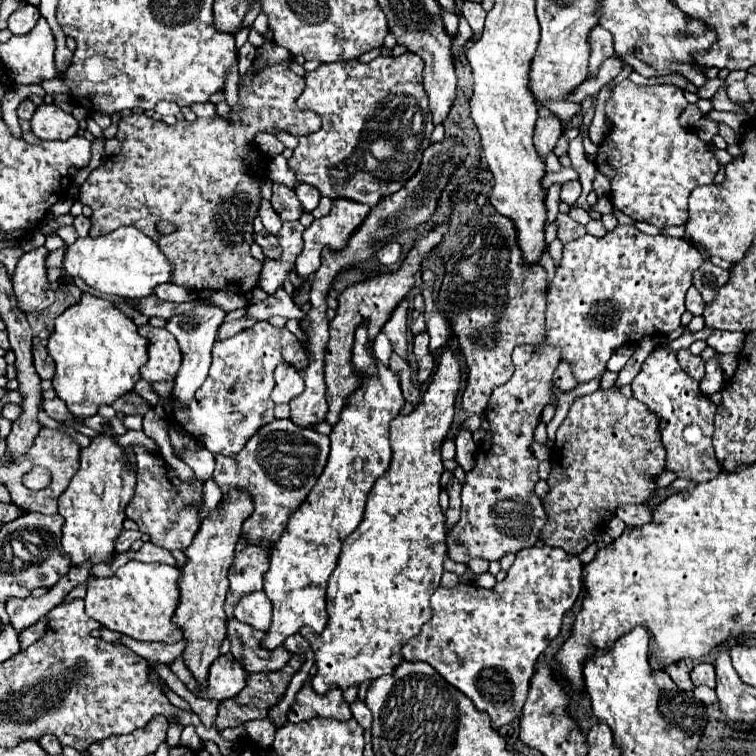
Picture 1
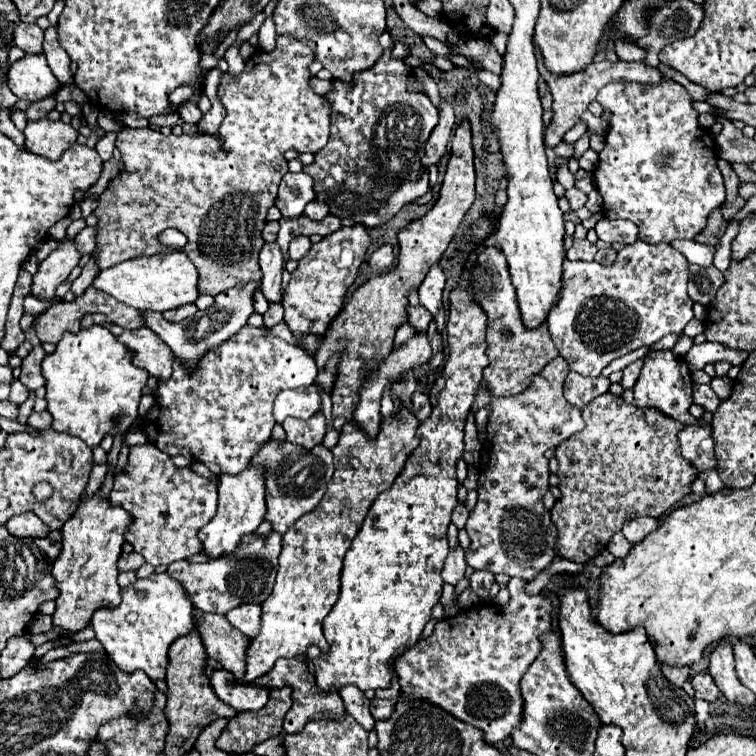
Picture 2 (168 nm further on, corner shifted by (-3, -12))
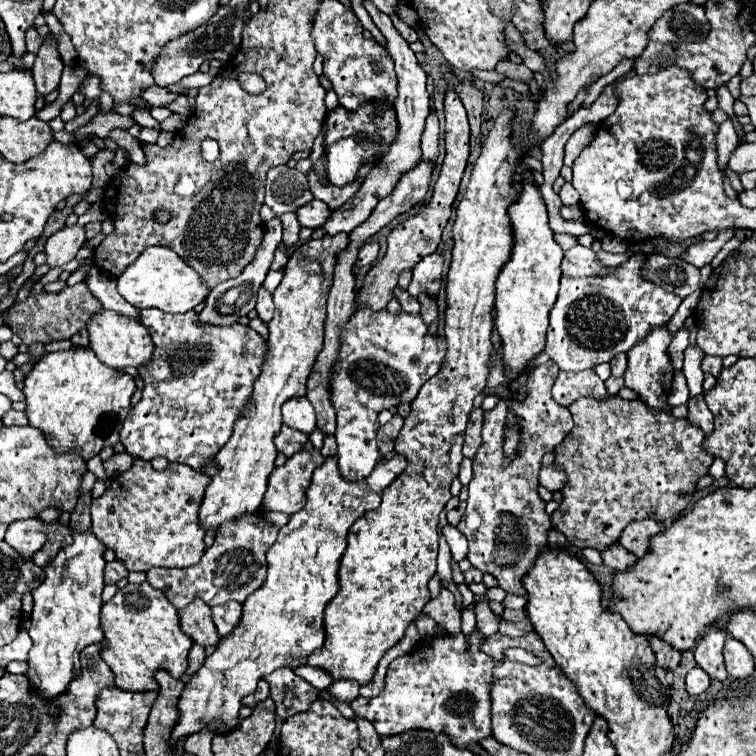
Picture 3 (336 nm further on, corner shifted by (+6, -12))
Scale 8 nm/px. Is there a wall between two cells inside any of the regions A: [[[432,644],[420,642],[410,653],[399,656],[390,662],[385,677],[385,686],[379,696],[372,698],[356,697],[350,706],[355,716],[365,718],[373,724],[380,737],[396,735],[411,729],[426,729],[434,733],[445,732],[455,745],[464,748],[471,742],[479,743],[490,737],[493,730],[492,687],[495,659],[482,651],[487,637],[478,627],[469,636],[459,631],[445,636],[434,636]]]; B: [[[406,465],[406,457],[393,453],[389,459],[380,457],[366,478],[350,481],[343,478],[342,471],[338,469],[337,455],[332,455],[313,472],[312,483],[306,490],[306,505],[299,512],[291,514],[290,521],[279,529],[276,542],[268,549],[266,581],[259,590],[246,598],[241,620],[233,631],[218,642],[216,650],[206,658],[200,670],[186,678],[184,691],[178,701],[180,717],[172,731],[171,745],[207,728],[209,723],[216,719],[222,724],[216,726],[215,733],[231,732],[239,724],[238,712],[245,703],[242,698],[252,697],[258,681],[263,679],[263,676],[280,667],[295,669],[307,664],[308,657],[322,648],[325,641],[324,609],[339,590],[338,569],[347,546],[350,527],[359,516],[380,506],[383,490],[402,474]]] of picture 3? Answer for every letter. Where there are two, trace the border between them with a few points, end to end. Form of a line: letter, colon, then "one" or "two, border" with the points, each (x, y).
A: one
B: one

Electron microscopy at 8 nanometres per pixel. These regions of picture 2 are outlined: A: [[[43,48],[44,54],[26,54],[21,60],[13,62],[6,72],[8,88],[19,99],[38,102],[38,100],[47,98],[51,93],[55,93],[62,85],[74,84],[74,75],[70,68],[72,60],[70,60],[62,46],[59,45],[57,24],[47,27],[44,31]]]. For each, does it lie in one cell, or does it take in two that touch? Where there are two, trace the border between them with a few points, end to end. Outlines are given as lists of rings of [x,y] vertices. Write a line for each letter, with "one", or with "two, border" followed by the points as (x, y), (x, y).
A: two, border (44, 54), (46, 63), (50, 67), (54, 78), (61, 85)

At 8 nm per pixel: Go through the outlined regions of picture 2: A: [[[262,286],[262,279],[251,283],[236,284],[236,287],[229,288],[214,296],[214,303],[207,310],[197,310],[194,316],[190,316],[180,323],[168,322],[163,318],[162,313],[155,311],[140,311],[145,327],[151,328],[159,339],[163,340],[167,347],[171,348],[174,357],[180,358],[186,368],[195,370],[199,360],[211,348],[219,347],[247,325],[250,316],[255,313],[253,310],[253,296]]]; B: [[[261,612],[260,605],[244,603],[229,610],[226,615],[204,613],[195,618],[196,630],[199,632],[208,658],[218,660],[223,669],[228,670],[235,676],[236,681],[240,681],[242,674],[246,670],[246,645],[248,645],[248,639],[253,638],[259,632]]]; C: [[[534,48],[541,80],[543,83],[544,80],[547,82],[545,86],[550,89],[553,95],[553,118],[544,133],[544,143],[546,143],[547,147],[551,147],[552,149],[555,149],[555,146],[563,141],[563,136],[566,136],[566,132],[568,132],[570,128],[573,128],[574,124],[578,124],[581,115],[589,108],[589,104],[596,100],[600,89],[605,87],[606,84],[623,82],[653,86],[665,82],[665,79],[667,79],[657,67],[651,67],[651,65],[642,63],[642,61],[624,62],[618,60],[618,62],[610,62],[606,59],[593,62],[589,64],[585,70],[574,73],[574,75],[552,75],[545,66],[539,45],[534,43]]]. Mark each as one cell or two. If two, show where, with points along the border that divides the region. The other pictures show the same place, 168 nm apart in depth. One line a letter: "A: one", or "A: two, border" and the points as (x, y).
A: one
B: two, border (226, 615), (226, 619), (248, 638)
C: one

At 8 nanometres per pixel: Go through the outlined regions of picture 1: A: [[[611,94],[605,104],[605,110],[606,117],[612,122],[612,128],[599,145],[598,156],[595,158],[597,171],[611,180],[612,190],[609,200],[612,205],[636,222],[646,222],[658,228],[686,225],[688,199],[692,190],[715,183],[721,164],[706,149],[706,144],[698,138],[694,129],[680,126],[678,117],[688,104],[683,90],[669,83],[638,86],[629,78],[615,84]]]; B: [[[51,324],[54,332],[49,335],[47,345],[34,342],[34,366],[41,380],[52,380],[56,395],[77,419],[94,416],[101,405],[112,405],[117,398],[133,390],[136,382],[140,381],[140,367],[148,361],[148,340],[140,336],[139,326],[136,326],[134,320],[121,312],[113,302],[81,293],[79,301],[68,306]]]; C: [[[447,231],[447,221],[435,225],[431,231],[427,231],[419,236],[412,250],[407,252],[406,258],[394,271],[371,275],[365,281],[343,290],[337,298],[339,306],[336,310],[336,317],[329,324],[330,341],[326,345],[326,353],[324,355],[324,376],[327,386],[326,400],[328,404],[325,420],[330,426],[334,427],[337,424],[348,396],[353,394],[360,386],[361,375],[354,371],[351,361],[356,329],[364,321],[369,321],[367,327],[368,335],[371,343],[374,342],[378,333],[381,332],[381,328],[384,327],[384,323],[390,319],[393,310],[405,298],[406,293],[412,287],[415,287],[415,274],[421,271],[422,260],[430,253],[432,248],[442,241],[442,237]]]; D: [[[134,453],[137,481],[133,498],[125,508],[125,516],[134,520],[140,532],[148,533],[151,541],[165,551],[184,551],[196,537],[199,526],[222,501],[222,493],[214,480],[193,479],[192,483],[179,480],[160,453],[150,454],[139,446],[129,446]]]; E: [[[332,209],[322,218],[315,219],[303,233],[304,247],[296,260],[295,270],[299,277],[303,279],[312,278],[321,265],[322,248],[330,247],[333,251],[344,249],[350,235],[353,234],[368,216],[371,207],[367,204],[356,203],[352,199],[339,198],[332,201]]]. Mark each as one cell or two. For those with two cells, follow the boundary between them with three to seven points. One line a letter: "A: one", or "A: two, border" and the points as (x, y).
A: one
B: two, border (46, 346), (46, 351), (55, 368), (52, 380)
C: one
D: two, border (203, 482), (201, 487), (201, 504), (197, 512), (197, 519), (200, 522)
E: one

